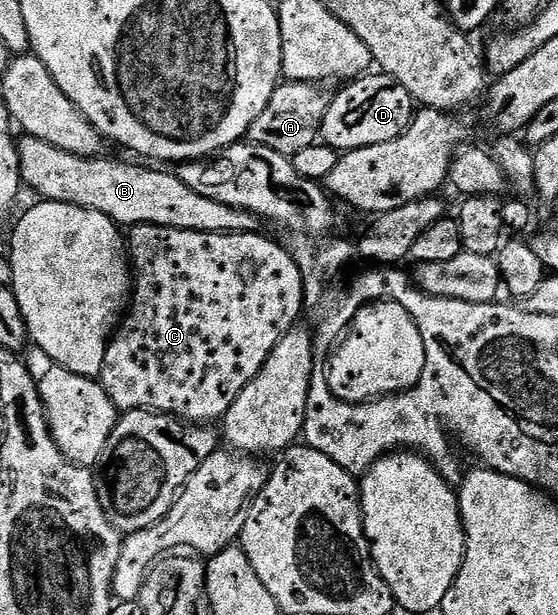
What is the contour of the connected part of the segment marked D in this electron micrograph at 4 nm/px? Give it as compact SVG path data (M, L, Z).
M368 72L354 80L348 81L347 86L340 94L336 93L329 104L329 112L325 112L323 121L323 133L321 142L324 146L332 146L340 152L365 148L373 144L385 144L389 140L397 140L409 128L417 113L417 103L413 96L409 96L408 90L393 76L382 72Z

